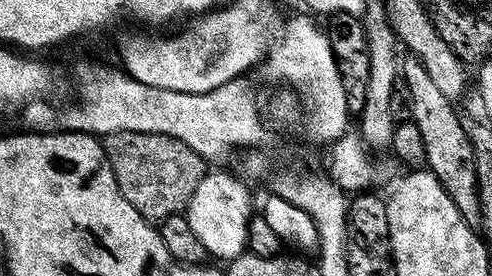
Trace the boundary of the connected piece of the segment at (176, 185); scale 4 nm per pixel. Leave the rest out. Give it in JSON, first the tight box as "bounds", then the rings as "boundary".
{"bounds":[103,130,206,224],"boundary":[[[115,130],[113,134],[103,135],[104,154],[108,157],[108,166],[112,169],[111,181],[115,182],[119,197],[124,202],[134,204],[138,208],[141,218],[147,218],[153,224],[160,224],[163,218],[171,214],[187,211],[188,201],[194,196],[198,184],[206,173],[206,159],[203,154],[194,152],[180,138],[155,134],[154,132],[130,132],[129,130]]]}

